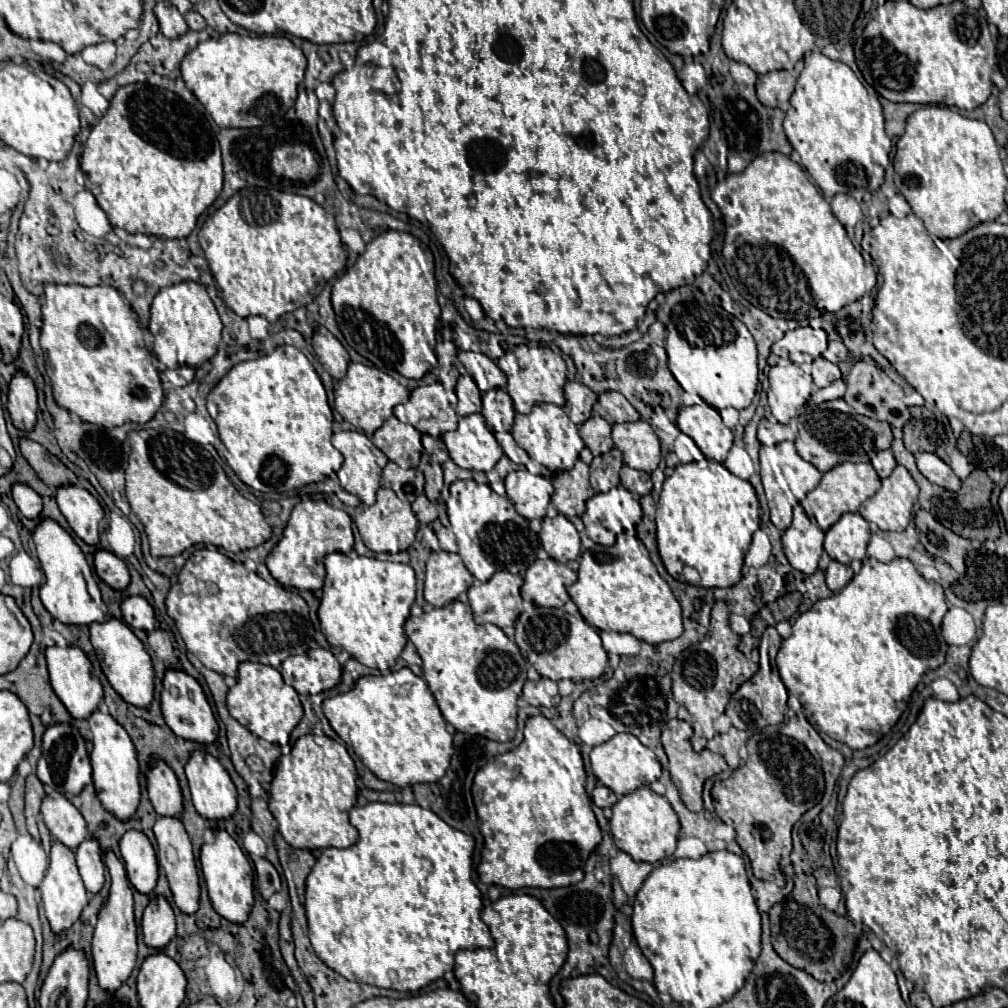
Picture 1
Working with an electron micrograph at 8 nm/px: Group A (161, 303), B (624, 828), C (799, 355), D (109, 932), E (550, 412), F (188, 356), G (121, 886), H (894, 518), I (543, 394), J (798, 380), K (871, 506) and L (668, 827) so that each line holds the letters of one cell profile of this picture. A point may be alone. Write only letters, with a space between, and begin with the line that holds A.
A F
B L
C
D G
E
H K
I
J

